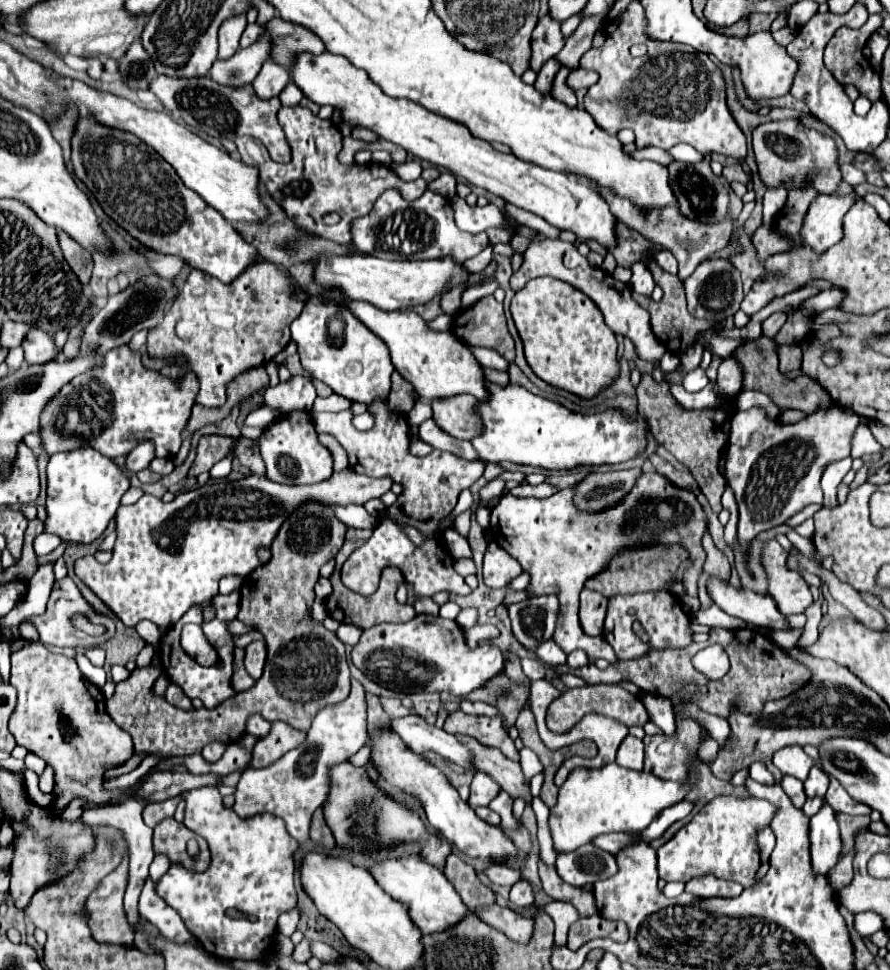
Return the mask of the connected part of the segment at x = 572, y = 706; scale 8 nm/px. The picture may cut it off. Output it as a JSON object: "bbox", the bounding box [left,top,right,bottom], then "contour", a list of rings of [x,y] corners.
{"bbox":[547,683,649,733],"contour":[[[597,683],[597,685],[585,685],[585,687],[569,689],[561,697],[557,697],[557,701],[553,701],[547,709],[547,725],[553,733],[567,733],[569,729],[573,729],[573,725],[577,725],[589,713],[611,717],[611,719],[615,719],[627,727],[633,727],[633,725],[643,727],[649,721],[649,715],[647,715],[645,707],[637,695],[629,693],[619,683]]]}

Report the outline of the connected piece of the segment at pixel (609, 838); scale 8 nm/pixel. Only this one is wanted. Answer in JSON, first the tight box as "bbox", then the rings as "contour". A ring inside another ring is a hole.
{"bbox":[593,833,633,853],"contour":[[[607,833],[603,837],[597,837],[597,841],[593,843],[609,853],[617,853],[623,847],[627,847],[627,843],[633,845],[633,833]]]}

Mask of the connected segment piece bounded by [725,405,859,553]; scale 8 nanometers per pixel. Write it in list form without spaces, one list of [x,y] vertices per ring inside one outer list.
[[[839,405],[815,411],[793,425],[779,425],[757,407],[735,413],[725,457],[725,481],[739,505],[739,539],[741,545],[745,545],[743,553],[749,551],[751,541],[761,531],[783,525],[803,507],[823,501],[819,485],[821,473],[829,463],[849,457],[857,421],[857,413]]]

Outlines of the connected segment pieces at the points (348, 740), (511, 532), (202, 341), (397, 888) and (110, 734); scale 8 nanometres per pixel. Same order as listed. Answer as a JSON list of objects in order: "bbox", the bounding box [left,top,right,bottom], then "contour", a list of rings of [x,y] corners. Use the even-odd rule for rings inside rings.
[{"bbox":[233,679,367,845],"contour":[[[351,679],[351,693],[345,701],[325,707],[313,719],[307,739],[297,749],[285,753],[279,761],[263,769],[245,769],[235,789],[233,811],[239,817],[251,817],[257,813],[279,815],[287,823],[287,831],[303,845],[309,841],[311,815],[327,797],[329,777],[327,769],[347,761],[367,743],[367,715],[365,715],[365,691],[357,679]]]},{"bbox":[489,473,707,665],"contour":[[[643,473],[621,503],[601,513],[577,511],[571,497],[573,487],[557,491],[547,499],[515,497],[511,493],[503,493],[499,503],[491,509],[489,537],[497,541],[511,557],[515,557],[529,575],[529,585],[525,591],[531,597],[547,593],[559,595],[563,615],[557,623],[553,641],[565,653],[585,649],[591,661],[603,657],[609,661],[609,665],[617,665],[617,655],[601,637],[589,637],[587,633],[581,633],[577,611],[579,593],[585,581],[603,571],[609,559],[625,547],[641,547],[659,541],[683,543],[689,549],[689,557],[693,559],[693,565],[685,573],[685,589],[691,597],[697,597],[697,581],[707,559],[699,535],[699,517],[705,515],[693,493],[675,487],[659,473]]]},{"bbox":[147,259,303,407],"contour":[[[257,259],[231,283],[221,283],[201,269],[191,269],[161,325],[149,331],[147,351],[153,357],[183,353],[201,385],[195,401],[205,407],[221,407],[227,401],[225,385],[231,379],[251,367],[269,363],[291,341],[289,325],[303,305],[299,285],[279,263]]]},{"bbox":[371,853,469,935],"contour":[[[417,853],[385,861],[383,865],[375,867],[371,871],[371,875],[385,889],[385,893],[389,893],[393,899],[409,905],[411,921],[421,929],[423,935],[443,933],[445,929],[451,929],[453,925],[461,923],[469,913],[469,907],[461,901],[461,897],[453,889],[453,885],[449,885],[447,877],[433,865],[421,861],[417,857]]]},{"bbox":[9,643,133,811],"contour":[[[31,643],[29,647],[11,655],[11,685],[17,689],[17,709],[13,711],[13,717],[9,721],[9,731],[17,739],[17,745],[33,751],[55,769],[57,801],[53,809],[63,811],[69,805],[69,801],[77,795],[85,795],[87,801],[95,807],[119,803],[121,797],[97,797],[97,795],[103,789],[103,773],[131,759],[133,741],[129,733],[121,731],[111,721],[111,717],[105,711],[103,693],[83,677],[75,659],[55,655],[43,643]]]}]

